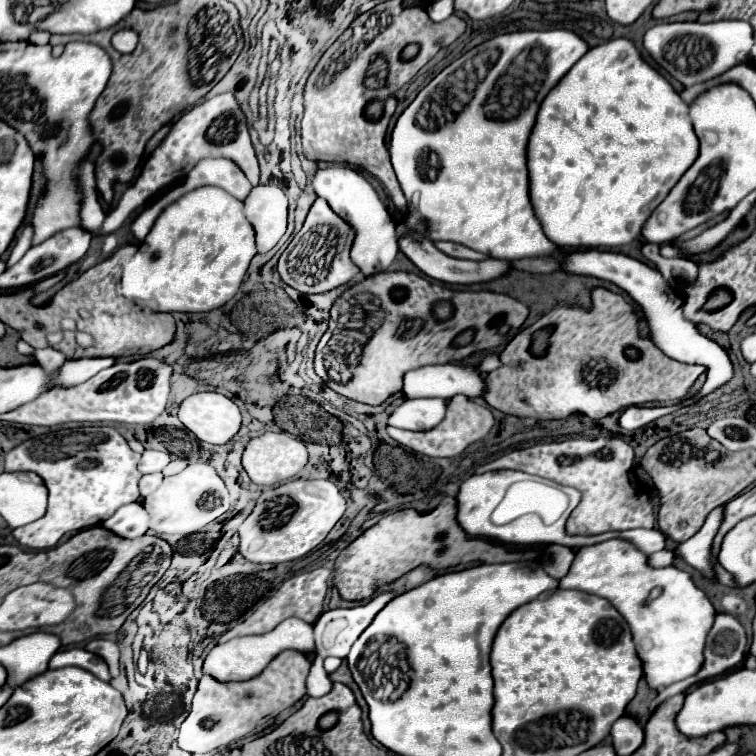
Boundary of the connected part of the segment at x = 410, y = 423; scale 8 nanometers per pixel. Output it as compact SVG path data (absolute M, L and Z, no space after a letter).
M420 398L404 400L388 418L390 426L402 430L432 430L444 420L446 400L442 398Z

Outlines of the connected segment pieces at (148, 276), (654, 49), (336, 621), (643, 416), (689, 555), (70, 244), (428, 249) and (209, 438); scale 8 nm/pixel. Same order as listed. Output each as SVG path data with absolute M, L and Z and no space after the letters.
M202 186L184 194L158 216L144 246L124 266L122 294L152 312L210 312L234 298L254 256L254 228L244 216L244 204L218 186Z
M720 20L710 24L656 24L644 34L644 48L670 76L674 76L684 86L694 86L740 64L740 56L746 56L752 48L752 26L742 20Z
M378 594L366 604L354 608L334 608L324 612L314 624L314 640L318 656L346 656L352 642L374 620L378 610L386 606L394 594Z
M630 406L622 412L620 416L620 426L626 428L626 430L636 430L636 428L642 428L646 424L650 424L652 420L660 418L660 416L666 416L668 410L666 406L656 406L656 408L650 408L650 406Z
M722 506L708 514L704 526L692 538L674 548L674 556L680 556L686 564L698 568L708 578L714 576L714 570L710 568L710 540L714 538L714 530L718 530L718 520L722 520Z
M66 228L42 244L32 246L18 262L18 288L58 274L78 262L88 252L90 240L90 232L82 228Z
M406 232L402 238L400 238L400 250L424 272L428 274L430 278L434 280L440 280L440 282L446 282L446 284L476 284L476 282L484 282L484 280L494 280L502 274L506 274L510 270L510 264L506 260L494 260L494 258L488 258L488 260L480 260L480 262L472 262L472 260L458 260L458 258L452 258L444 252L440 252L434 242L426 236L420 236L416 232Z
M198 392L186 398L178 410L180 422L202 442L226 444L240 430L238 406L218 392Z

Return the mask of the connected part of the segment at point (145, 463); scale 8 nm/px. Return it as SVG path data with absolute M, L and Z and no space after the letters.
M146 450L142 454L142 460L138 464L138 470L142 474L152 474L152 472L160 472L164 470L164 466L172 460L170 452L158 452L158 450Z

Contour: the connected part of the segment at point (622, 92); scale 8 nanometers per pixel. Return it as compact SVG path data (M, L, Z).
M608 40L596 48L590 48L578 64L556 84L554 92L542 102L542 108L538 112L536 126L532 130L530 142L528 142L528 170L530 170L530 196L532 206L538 216L538 220L544 226L546 236L560 244L562 248L618 248L626 246L632 240L636 240L642 234L642 228L654 208L668 196L668 192L676 186L676 182L682 178L682 174L694 164L698 158L698 138L692 128L692 120L688 116L688 104L678 96L678 92L672 88L672 84L660 76L650 64L646 64L636 50L636 46L630 40Z

